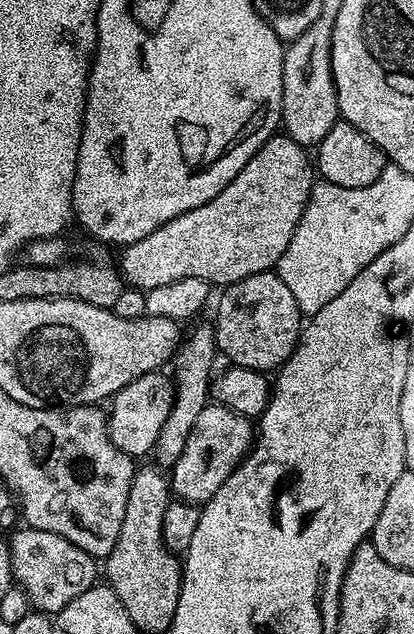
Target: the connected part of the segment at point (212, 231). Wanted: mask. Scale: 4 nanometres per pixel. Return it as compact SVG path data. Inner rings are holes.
M273 134L256 151L254 158L250 158L250 162L246 162L246 166L242 166L242 170L232 179L230 186L226 186L226 190L222 190L222 194L210 198L210 202L206 202L194 210L186 210L182 214L178 214L178 218L170 218L170 222L158 226L158 230L154 230L154 234L146 234L146 238L142 238L138 242L123 245L121 252L124 253L120 256L120 264L118 263L118 271L123 283L129 288L147 290L154 286L166 286L166 282L178 282L178 278L202 278L203 280L207 280L209 285L212 286L216 286L216 284L227 286L238 282L242 278L250 278L250 274L273 271L276 263L282 258L282 254L286 254L286 246L290 246L290 238L294 238L294 230L302 218L302 210L306 210L306 202L314 194L314 188L312 188L314 164L310 159L309 153L307 156L304 152L307 152L305 145L294 142L287 134Z

